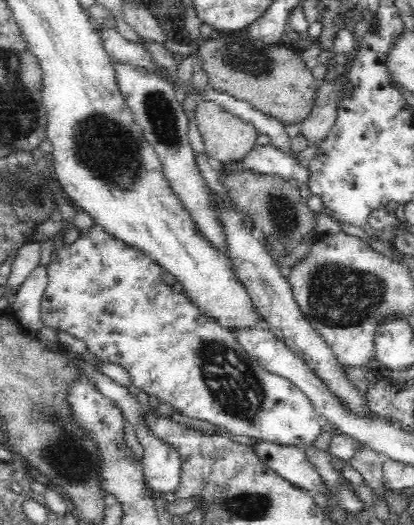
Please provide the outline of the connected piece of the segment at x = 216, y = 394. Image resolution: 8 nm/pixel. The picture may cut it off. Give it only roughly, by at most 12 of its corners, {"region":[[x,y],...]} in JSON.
{"region":[[95,224],[40,316],[179,413],[312,444],[291,379]]}

